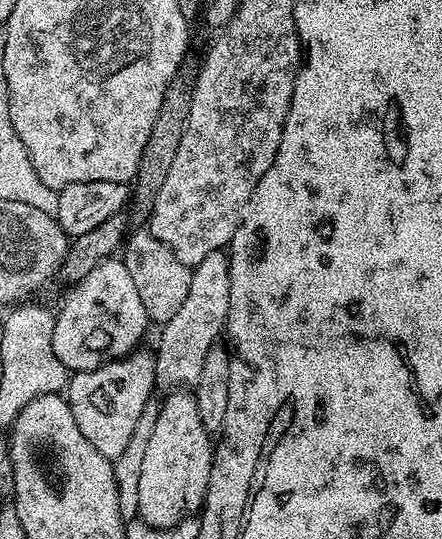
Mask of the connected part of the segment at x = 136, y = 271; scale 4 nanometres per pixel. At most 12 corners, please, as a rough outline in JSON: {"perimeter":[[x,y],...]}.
{"perimeter":[[147,231],[122,260],[146,307],[163,323],[186,303],[192,269]]}

